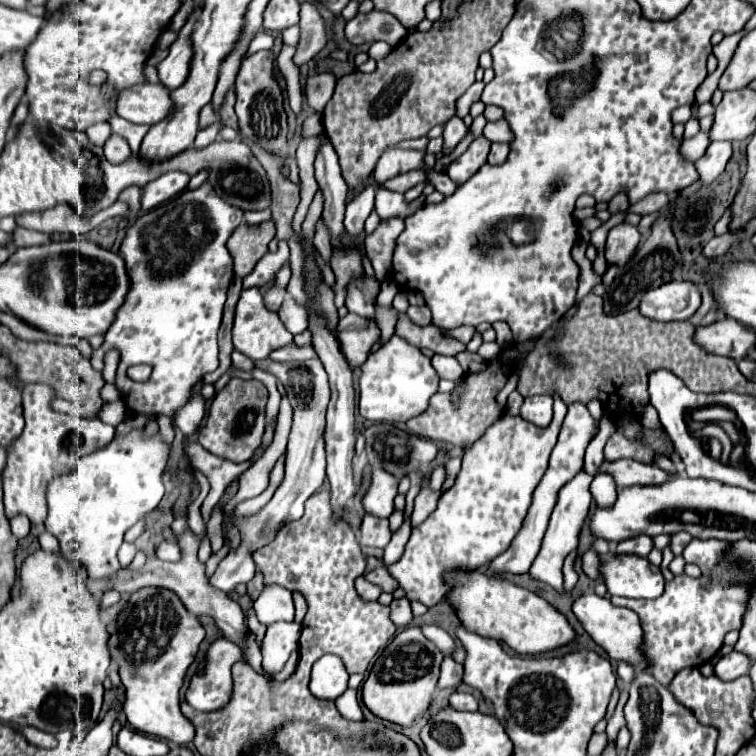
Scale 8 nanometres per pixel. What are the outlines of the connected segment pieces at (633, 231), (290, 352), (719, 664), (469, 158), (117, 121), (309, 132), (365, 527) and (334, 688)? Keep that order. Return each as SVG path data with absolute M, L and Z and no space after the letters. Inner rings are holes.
M620 223L608 231L606 241L606 261L612 265L624 265L632 259L634 249L640 241L640 233L634 225Z
M296 343L270 353L270 359L274 359L274 361L306 361L306 359L314 359L314 357L318 357L314 347L310 347L310 345L298 347Z
M732 651L732 653L728 653L716 661L714 675L718 675L718 679L722 679L722 681L732 681L732 679L746 675L750 669L750 663L752 661L746 659L746 655Z
M476 137L470 143L470 147L448 165L450 179L458 185L468 181L486 163L486 157L490 153L490 145L492 145L492 141L488 141L486 137Z
M114 115L114 119L110 119L110 127L112 127L114 133L122 135L122 137L128 141L128 145L130 145L130 149L132 149L134 153L140 149L140 143L142 143L144 135L146 135L148 129L150 129L150 127L142 127L142 125L130 123L130 121L126 121L126 119L118 117L118 115Z
M318 113L310 115L304 125L302 125L302 137L314 137L314 135L320 135L322 133L322 117Z
M364 515L360 523L360 545L362 547L380 547L384 549L390 541L388 519L378 519L372 515Z
M324 655L318 659L312 667L312 681L310 691L318 699L330 699L334 701L340 697L348 687L348 673L344 669L344 663L336 655Z

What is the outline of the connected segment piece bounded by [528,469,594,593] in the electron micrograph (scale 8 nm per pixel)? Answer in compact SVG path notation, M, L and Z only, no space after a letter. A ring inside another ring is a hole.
M584 469L572 477L558 493L558 501L556 501L556 507L550 515L550 523L548 523L548 529L546 529L546 535L544 535L544 541L542 541L542 549L538 553L538 557L534 559L532 567L530 567L530 575L542 583L548 583L550 587L554 587L558 593L564 591L562 587L562 563L566 559L568 553L572 553L578 545L578 533L580 533L580 527L582 523L586 521L588 517L588 509L590 509L590 503L592 503L592 495L590 495L590 483L592 483L592 475L588 475Z

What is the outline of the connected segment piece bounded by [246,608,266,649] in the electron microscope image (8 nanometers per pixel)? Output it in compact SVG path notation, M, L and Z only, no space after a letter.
M249 608L246 615L247 626L255 634L256 643L261 649L261 642L266 632L266 626L262 625L255 614L253 608Z

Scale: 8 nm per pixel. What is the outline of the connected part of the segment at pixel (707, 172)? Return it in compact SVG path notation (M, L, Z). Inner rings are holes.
M716 141L716 143L708 145L704 157L700 157L694 163L694 167L698 171L698 183L702 187L710 185L724 171L730 155L732 155L732 147L726 141Z

